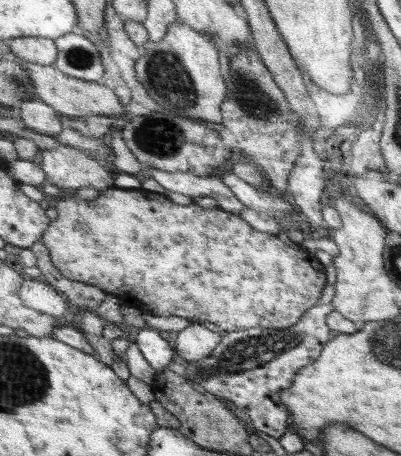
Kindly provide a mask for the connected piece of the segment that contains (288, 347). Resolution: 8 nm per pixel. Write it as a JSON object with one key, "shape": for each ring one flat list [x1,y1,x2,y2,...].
{"shape":[[323,303,311,307,303,314,295,325,283,329,252,327,241,331,231,331,222,333,220,342,211,352,208,358,200,359,186,363,185,373,188,381,202,385,205,391,216,395,219,398,225,397,245,415,249,415,251,423,259,431,275,437,285,433,287,427,288,411,285,405,281,404,279,394,281,390,287,389,293,382,296,373,303,367,311,365,320,356,323,346,331,340,333,332,326,324,326,317,329,313,335,311,332,303,324,305]]}

